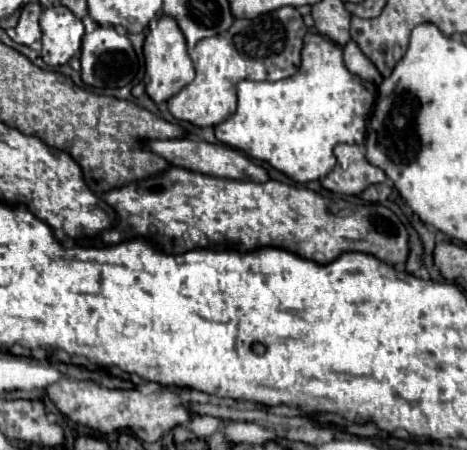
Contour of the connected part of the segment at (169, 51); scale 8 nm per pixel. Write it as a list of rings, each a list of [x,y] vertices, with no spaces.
[[[162,15],[158,19],[156,27],[146,35],[144,63],[146,63],[146,75],[144,75],[146,93],[150,95],[150,99],[154,103],[168,101],[170,97],[174,97],[174,93],[178,93],[184,85],[188,85],[194,79],[194,65],[192,65],[190,55],[186,51],[184,35],[172,17]]]

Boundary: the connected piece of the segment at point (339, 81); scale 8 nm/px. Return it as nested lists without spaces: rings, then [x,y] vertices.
[[[308,33],[304,37],[302,67],[296,75],[282,81],[240,81],[238,83],[238,109],[230,119],[216,125],[216,139],[228,147],[234,147],[256,161],[264,161],[274,169],[282,171],[298,183],[308,183],[324,179],[336,165],[332,149],[338,143],[364,143],[366,137],[366,117],[370,103],[376,99],[374,85],[350,75],[342,61],[342,47],[318,33]]]

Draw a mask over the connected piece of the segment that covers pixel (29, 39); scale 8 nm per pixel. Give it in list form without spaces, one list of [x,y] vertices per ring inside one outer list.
[[[30,1],[30,5],[26,5],[26,9],[22,9],[20,21],[16,25],[16,37],[14,37],[16,43],[32,45],[34,41],[38,41],[42,37],[40,15],[42,15],[42,7],[38,1]]]

